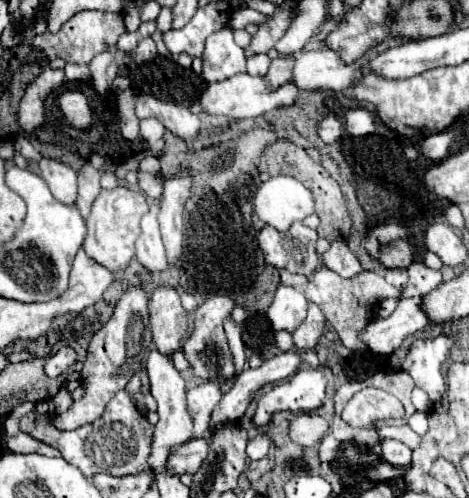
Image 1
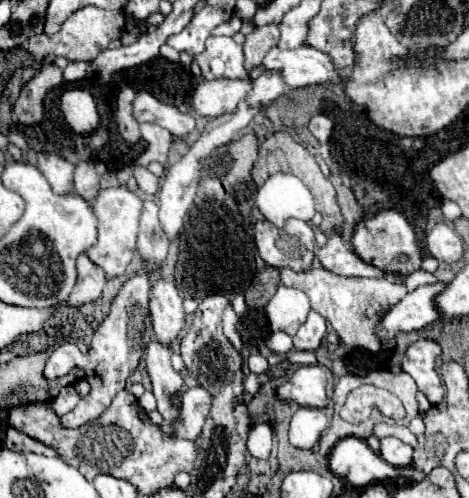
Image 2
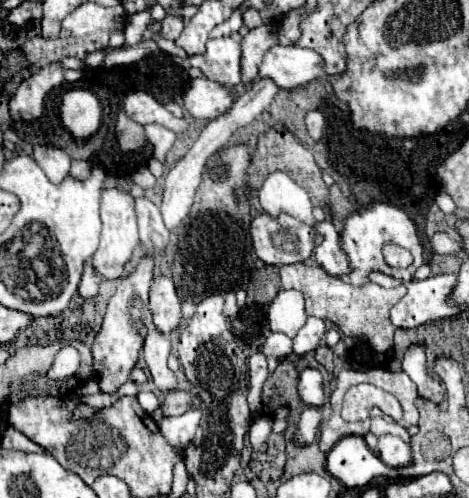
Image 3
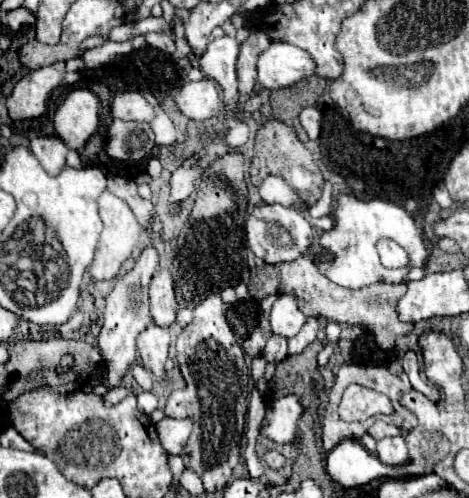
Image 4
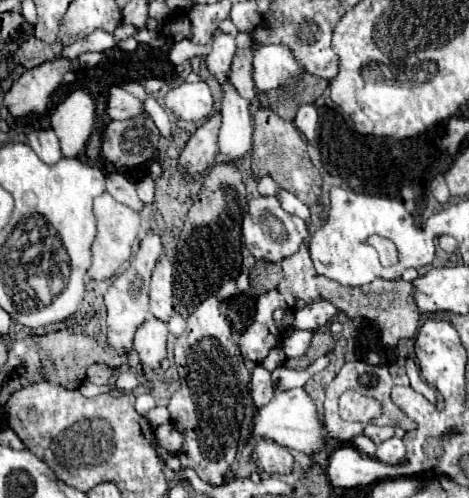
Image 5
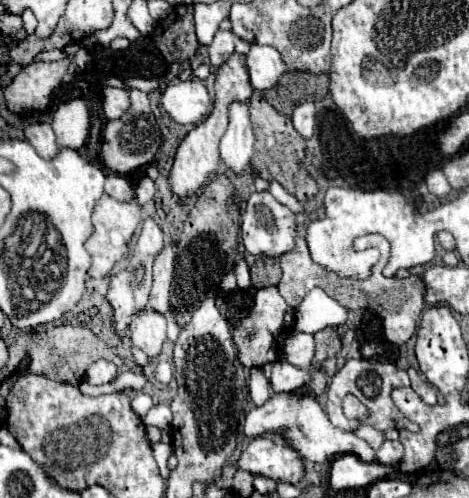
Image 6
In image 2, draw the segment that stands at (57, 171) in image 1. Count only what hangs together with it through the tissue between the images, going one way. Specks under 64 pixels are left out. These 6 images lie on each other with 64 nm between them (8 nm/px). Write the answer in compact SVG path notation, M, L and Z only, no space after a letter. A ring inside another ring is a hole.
M38 152L38 168L46 176L46 180L50 182L50 186L56 194L64 194L74 188L74 182L72 182L74 164L68 162L66 158L62 158L60 154Z

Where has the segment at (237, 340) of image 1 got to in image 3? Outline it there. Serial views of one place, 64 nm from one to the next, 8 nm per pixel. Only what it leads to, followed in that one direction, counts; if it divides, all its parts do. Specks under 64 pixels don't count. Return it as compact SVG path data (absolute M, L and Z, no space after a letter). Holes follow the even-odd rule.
M232 290L226 292L226 294L224 294L224 300L226 300L226 304L224 304L224 314L226 314L226 318L234 318L234 316L238 314L238 304L236 304L234 292L232 292Z

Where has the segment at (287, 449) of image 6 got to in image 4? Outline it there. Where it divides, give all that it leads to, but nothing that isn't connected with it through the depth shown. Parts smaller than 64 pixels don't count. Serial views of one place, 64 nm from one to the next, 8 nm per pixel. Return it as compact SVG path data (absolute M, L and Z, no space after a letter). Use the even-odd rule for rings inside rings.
M266 450L264 460L266 460L266 466L272 470L282 470L286 466L286 456L278 450Z

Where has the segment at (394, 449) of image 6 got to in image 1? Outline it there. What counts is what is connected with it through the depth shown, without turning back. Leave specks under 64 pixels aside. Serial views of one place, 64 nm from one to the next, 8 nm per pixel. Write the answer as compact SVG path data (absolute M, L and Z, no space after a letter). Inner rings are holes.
M382 440L382 458L392 466L406 468L412 458L412 450L398 440Z

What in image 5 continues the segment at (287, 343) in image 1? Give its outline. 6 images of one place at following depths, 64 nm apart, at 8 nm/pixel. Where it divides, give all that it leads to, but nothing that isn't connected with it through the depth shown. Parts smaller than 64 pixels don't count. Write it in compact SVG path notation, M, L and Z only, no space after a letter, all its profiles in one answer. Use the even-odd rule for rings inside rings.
M278 346L278 348L270 350L270 354L268 354L268 358L264 360L262 366L272 372L278 365L282 364L284 360L286 360L286 356L284 356L284 352L282 352L282 346Z

